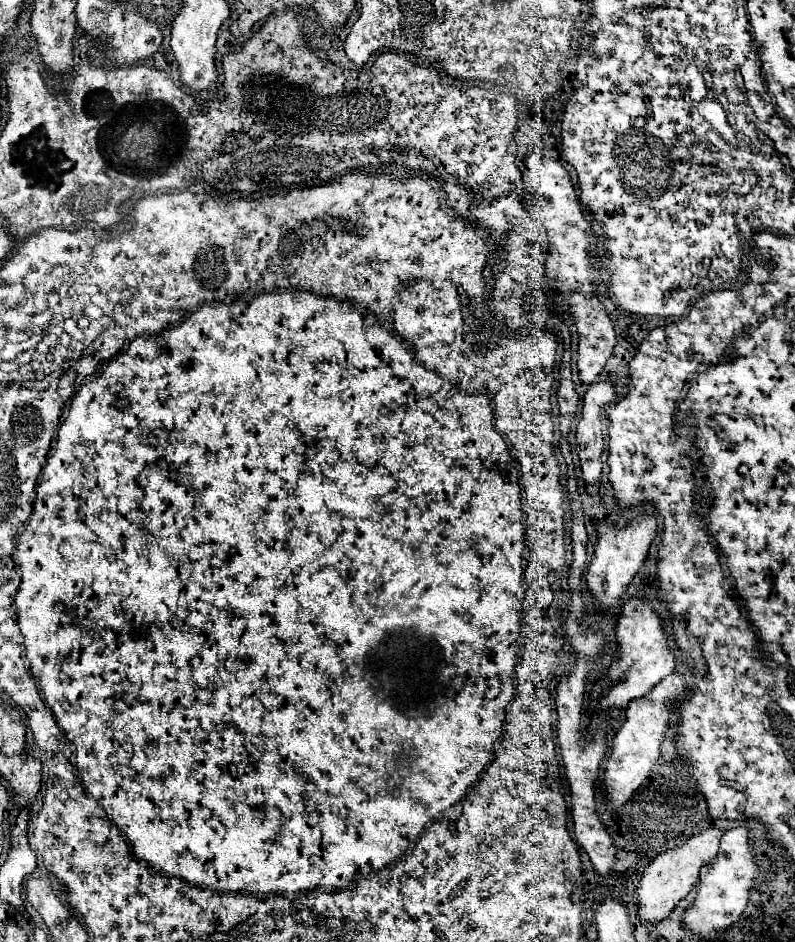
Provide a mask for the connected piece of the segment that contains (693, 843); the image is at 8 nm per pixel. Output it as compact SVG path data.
M710 826L708 830L690 836L682 846L662 852L662 856L656 856L656 860L646 868L642 880L636 886L636 904L640 908L642 918L662 920L676 908L676 904L698 884L702 866L710 864L716 858L718 842L722 834L724 832L720 828Z

